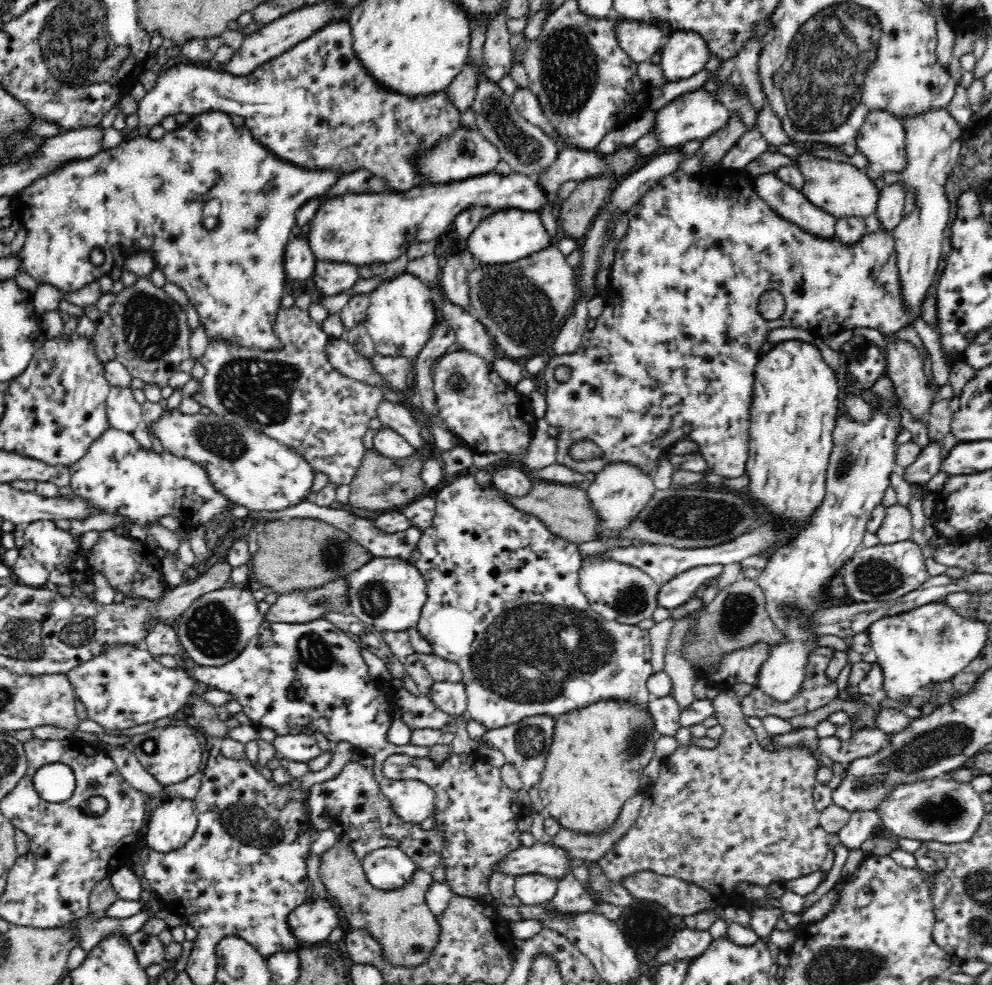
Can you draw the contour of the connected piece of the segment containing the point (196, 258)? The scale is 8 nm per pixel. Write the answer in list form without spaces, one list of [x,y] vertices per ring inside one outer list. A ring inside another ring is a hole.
[[[220,111],[204,112],[191,116],[189,121],[179,125],[177,129],[166,131],[160,140],[151,139],[149,136],[137,136],[134,139],[124,140],[116,148],[98,152],[96,156],[92,156],[92,159],[66,162],[66,164],[58,166],[54,172],[42,176],[40,180],[36,180],[10,197],[12,200],[11,212],[18,219],[24,236],[24,244],[20,251],[21,268],[26,274],[30,274],[39,285],[50,284],[62,292],[76,292],[111,272],[114,267],[112,248],[119,248],[126,256],[138,252],[149,252],[157,268],[164,273],[167,282],[176,284],[187,294],[189,302],[200,315],[200,323],[209,340],[227,340],[228,344],[239,344],[246,348],[259,348],[260,350],[280,349],[280,339],[274,333],[274,322],[282,308],[282,298],[289,291],[289,279],[284,270],[284,248],[293,238],[292,228],[296,225],[296,212],[300,210],[300,206],[304,206],[312,198],[326,194],[343,176],[334,170],[307,170],[286,160],[281,160],[258,142],[248,127],[237,127],[232,123],[230,115]],[[96,247],[102,249],[105,254],[105,260],[99,266],[90,261],[90,252]]]

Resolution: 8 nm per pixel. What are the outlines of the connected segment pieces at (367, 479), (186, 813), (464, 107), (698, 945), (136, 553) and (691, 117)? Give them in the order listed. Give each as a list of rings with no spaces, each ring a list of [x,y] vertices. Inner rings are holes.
[[[374,448],[365,451],[360,466],[349,484],[351,493],[348,503],[352,508],[370,511],[402,508],[403,505],[410,504],[424,493],[425,486],[420,473],[426,458],[425,453],[420,452],[406,458],[392,459]]]
[[[171,798],[162,802],[146,824],[145,845],[165,853],[182,848],[198,826],[196,812],[192,800]]]
[[[468,62],[462,73],[458,74],[446,88],[448,99],[452,101],[452,104],[460,111],[461,115],[472,107],[475,100],[480,70],[483,70],[483,65],[472,65]]]
[[[682,929],[676,931],[668,946],[660,948],[654,956],[656,966],[668,964],[675,960],[693,959],[706,952],[712,944],[712,934],[708,930]]]
[[[113,530],[101,532],[100,539],[97,544],[92,546],[92,550],[86,554],[86,563],[88,567],[94,571],[100,572],[102,576],[112,585],[114,591],[120,591],[125,598],[140,598],[146,600],[158,600],[169,592],[169,587],[166,585],[162,577],[162,561],[156,554],[156,548],[151,547],[146,541],[136,540],[132,537],[118,536]]]
[[[704,87],[696,92],[681,95],[664,108],[660,108],[655,116],[651,131],[660,146],[681,146],[691,140],[706,140],[717,130],[727,125],[731,113]]]

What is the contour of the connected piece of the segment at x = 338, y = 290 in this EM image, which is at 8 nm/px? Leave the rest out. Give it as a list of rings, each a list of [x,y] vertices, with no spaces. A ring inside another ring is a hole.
[[[317,259],[312,281],[324,296],[336,296],[350,290],[360,280],[358,270],[359,267],[354,264]]]

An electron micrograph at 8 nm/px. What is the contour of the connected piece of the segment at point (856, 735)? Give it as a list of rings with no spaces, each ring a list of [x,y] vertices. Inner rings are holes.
[[[862,727],[854,731],[847,739],[840,739],[836,735],[830,738],[819,738],[819,754],[828,756],[833,762],[846,765],[856,758],[865,757],[879,751],[887,745],[889,734],[878,727]]]

